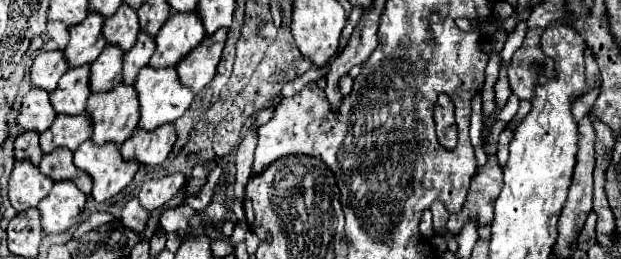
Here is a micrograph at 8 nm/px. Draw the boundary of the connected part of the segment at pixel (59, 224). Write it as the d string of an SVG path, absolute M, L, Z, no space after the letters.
M72 181L54 183L52 193L38 205L42 217L42 231L62 233L74 227L80 221L84 203L86 203L86 195L80 193L76 185L72 185Z

